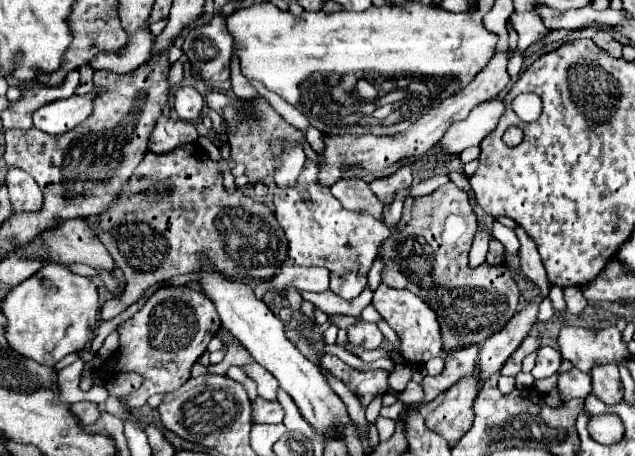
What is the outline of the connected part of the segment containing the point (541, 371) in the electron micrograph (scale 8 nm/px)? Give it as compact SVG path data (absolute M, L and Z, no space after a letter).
M541 347L537 351L537 363L535 363L531 375L535 379L545 379L545 377L557 373L561 361L563 359L561 359L561 353L557 349L553 349L553 347Z

